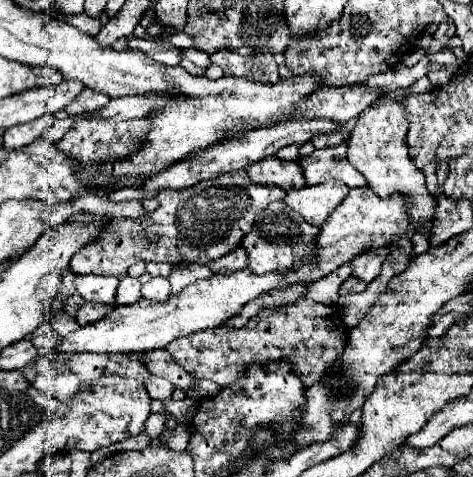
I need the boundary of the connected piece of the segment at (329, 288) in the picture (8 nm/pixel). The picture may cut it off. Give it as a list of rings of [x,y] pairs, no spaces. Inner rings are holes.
[[[348,264],[338,268],[338,272],[332,272],[330,276],[324,276],[322,280],[316,280],[314,284],[310,284],[304,298],[310,298],[310,300],[314,300],[318,304],[326,304],[326,306],[338,304],[338,288],[346,278],[350,278]]]

